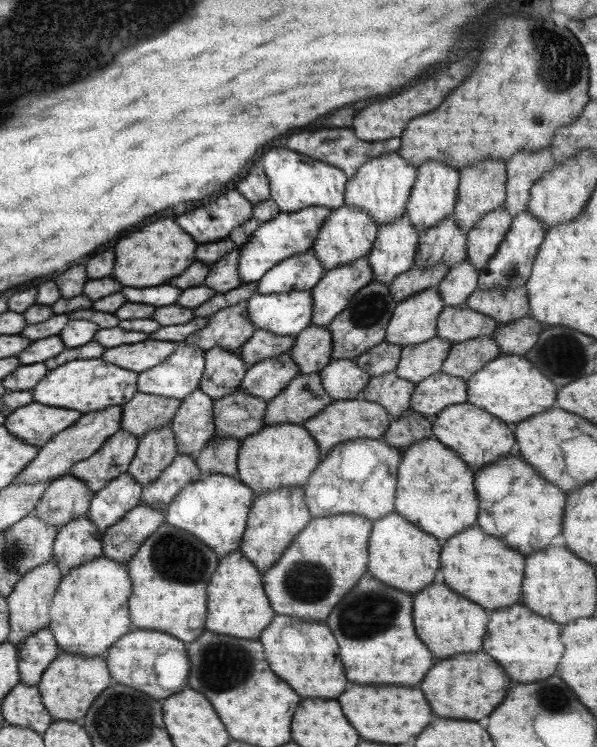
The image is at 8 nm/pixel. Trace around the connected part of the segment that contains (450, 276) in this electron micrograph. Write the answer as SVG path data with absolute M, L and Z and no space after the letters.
M461 261L447 270L439 282L437 292L443 306L459 306L477 289L478 271L473 270L469 261Z

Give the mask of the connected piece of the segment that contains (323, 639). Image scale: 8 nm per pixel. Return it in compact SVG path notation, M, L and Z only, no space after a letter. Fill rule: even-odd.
M274 614L271 622L261 631L258 641L265 650L265 658L269 662L271 672L275 676L279 676L283 682L287 682L293 688L293 692L297 692L299 696L303 696L303 698L307 698L307 696L309 698L337 698L345 690L345 676L343 676L341 662L337 658L337 644L325 624L315 624L313 620L289 618L289 616L281 614L275 616ZM287 626L299 630L307 638L307 652L303 652L301 656L287 654L283 650L283 646L279 644L279 632Z

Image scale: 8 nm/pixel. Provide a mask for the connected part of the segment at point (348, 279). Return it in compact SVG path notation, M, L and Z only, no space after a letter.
M367 257L324 271L310 295L313 301L311 325L326 327L360 288L373 280Z

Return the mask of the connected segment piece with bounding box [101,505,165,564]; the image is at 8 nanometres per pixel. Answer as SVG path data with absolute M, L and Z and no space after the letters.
M135 506L105 529L101 537L102 554L115 562L126 564L141 543L163 522L164 513L147 506Z

